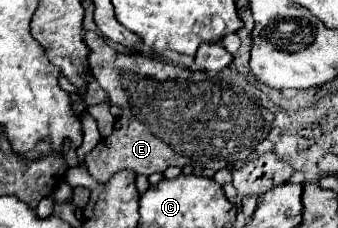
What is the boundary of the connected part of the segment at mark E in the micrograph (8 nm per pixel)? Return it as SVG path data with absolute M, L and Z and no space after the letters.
M86 30L84 42L92 50L90 68L94 72L94 78L108 94L112 106L118 106L122 110L122 114L118 116L118 128L102 142L104 148L96 148L98 154L86 154L84 158L88 174L100 184L106 184L120 170L132 170L136 176L150 176L154 172L166 170L168 166L190 164L202 164L204 168L222 170L228 164L248 160L256 144L260 144L270 132L270 122L274 120L270 110L266 110L256 98L252 98L238 86L232 86L220 78L210 78L206 72L200 70L182 70L148 56L116 52L106 44L102 36L92 30Z

